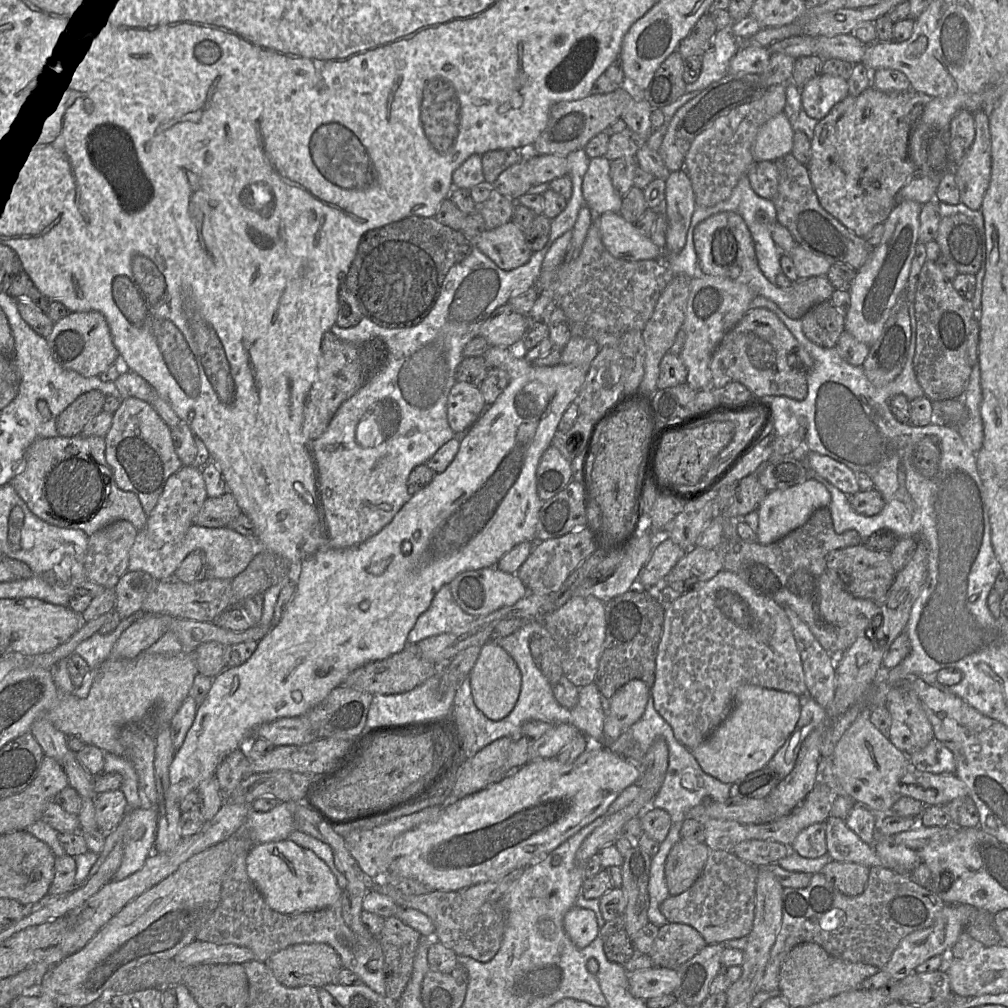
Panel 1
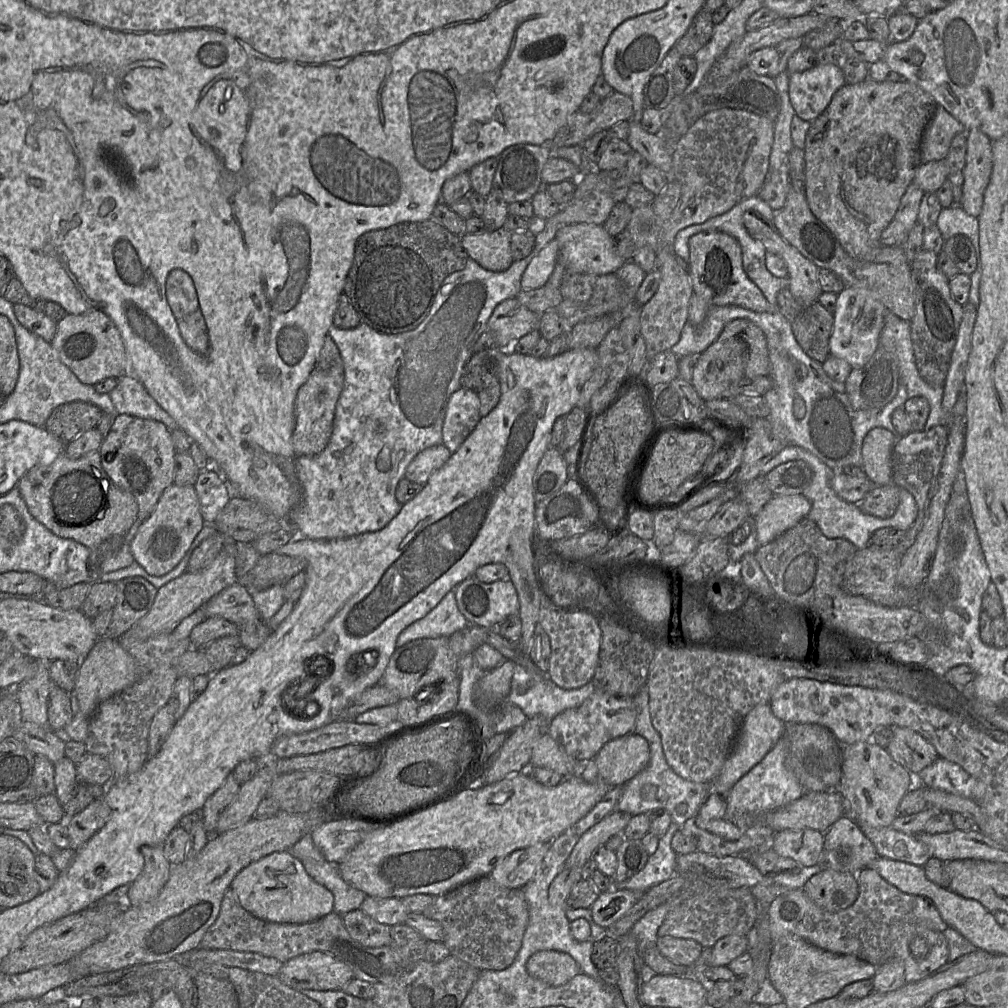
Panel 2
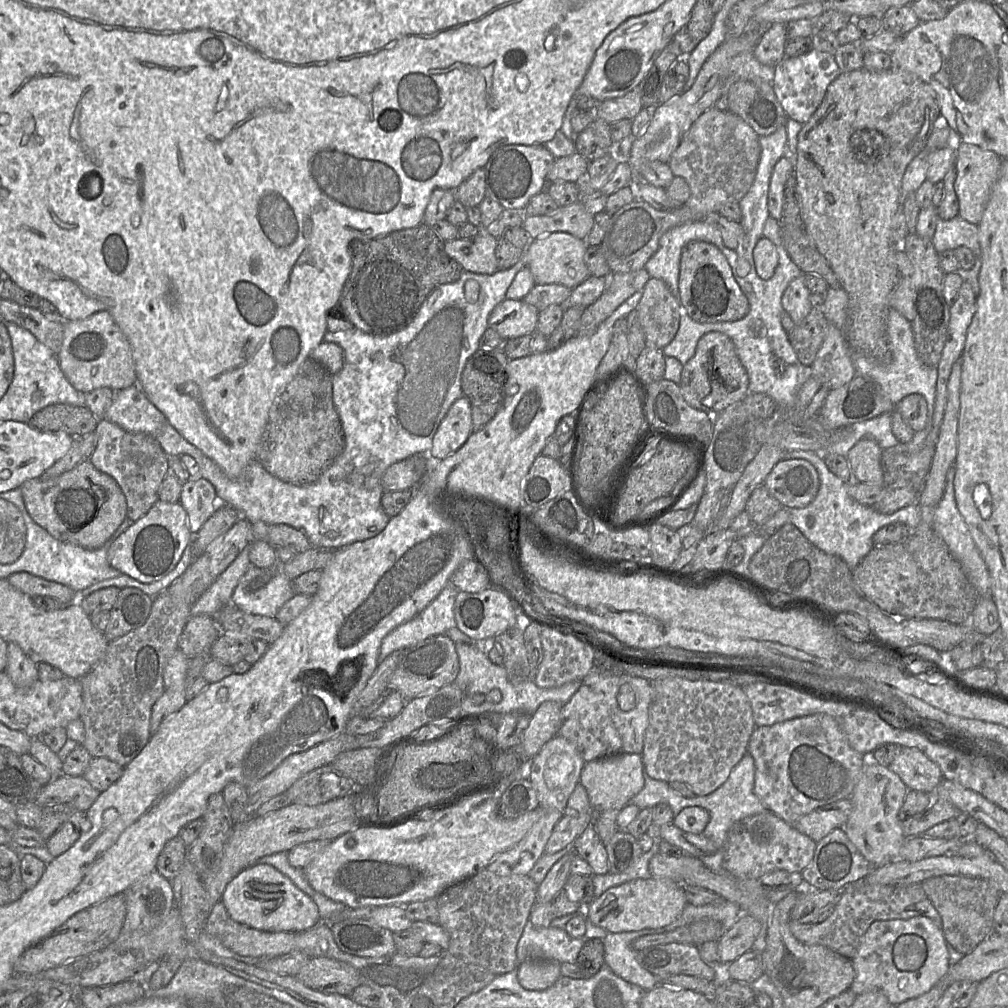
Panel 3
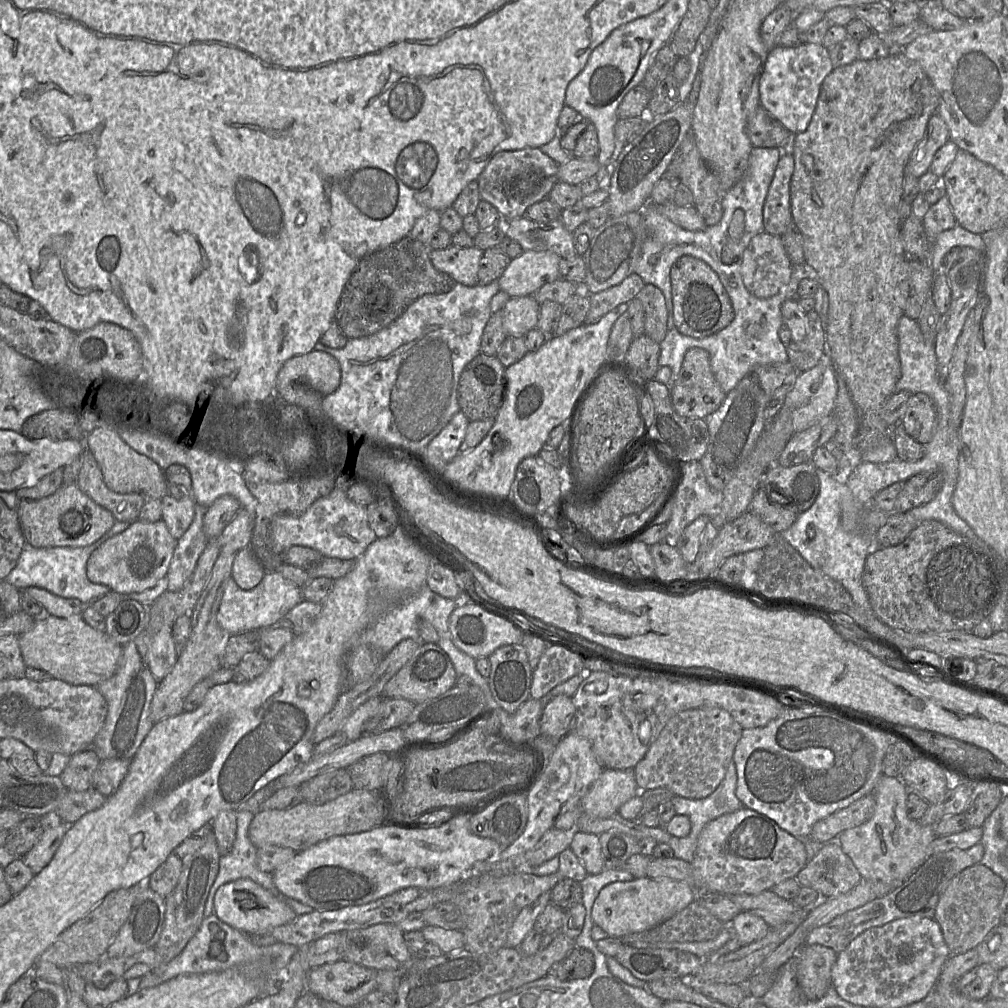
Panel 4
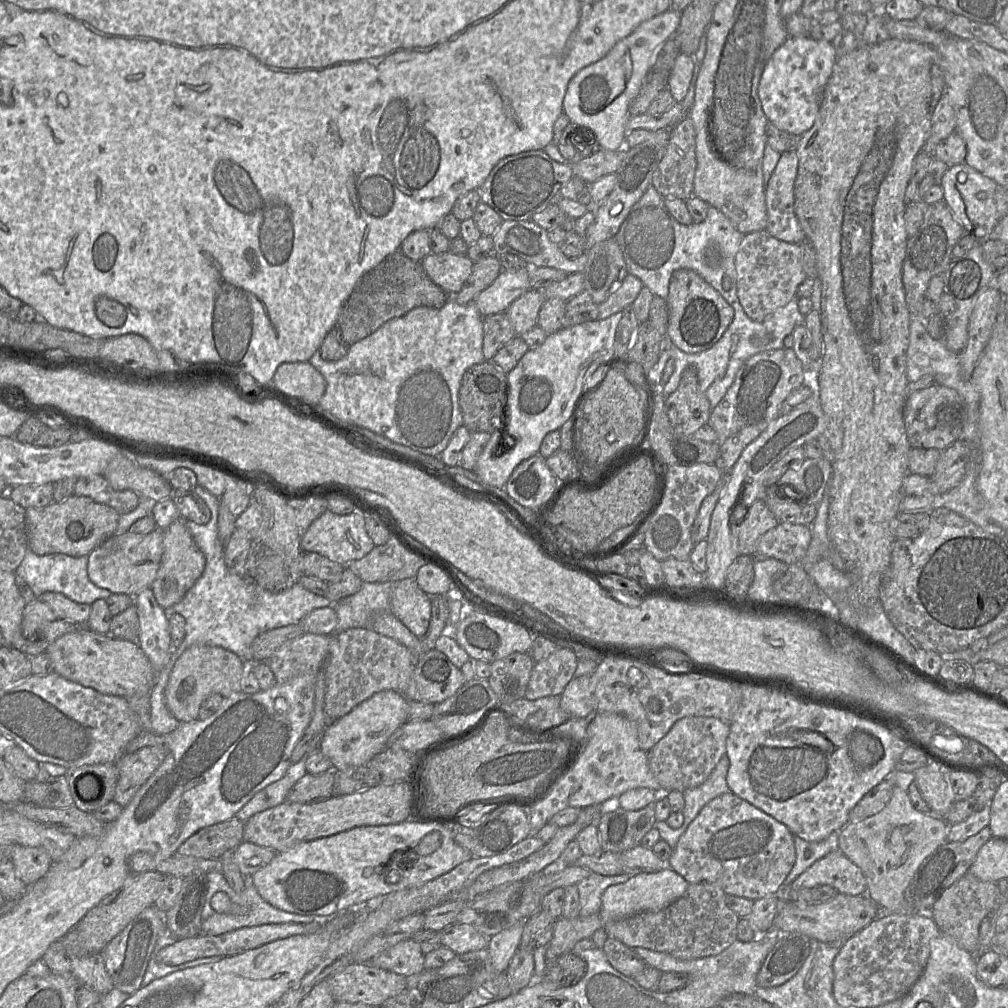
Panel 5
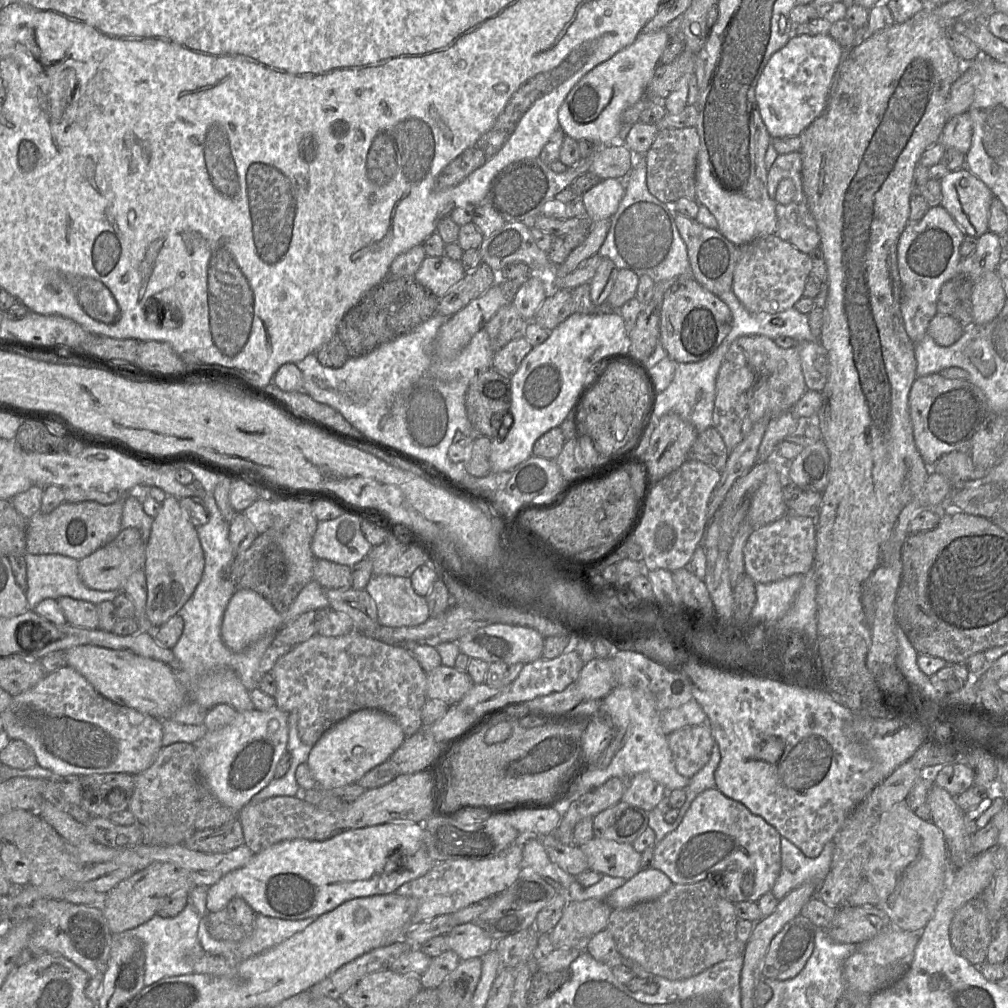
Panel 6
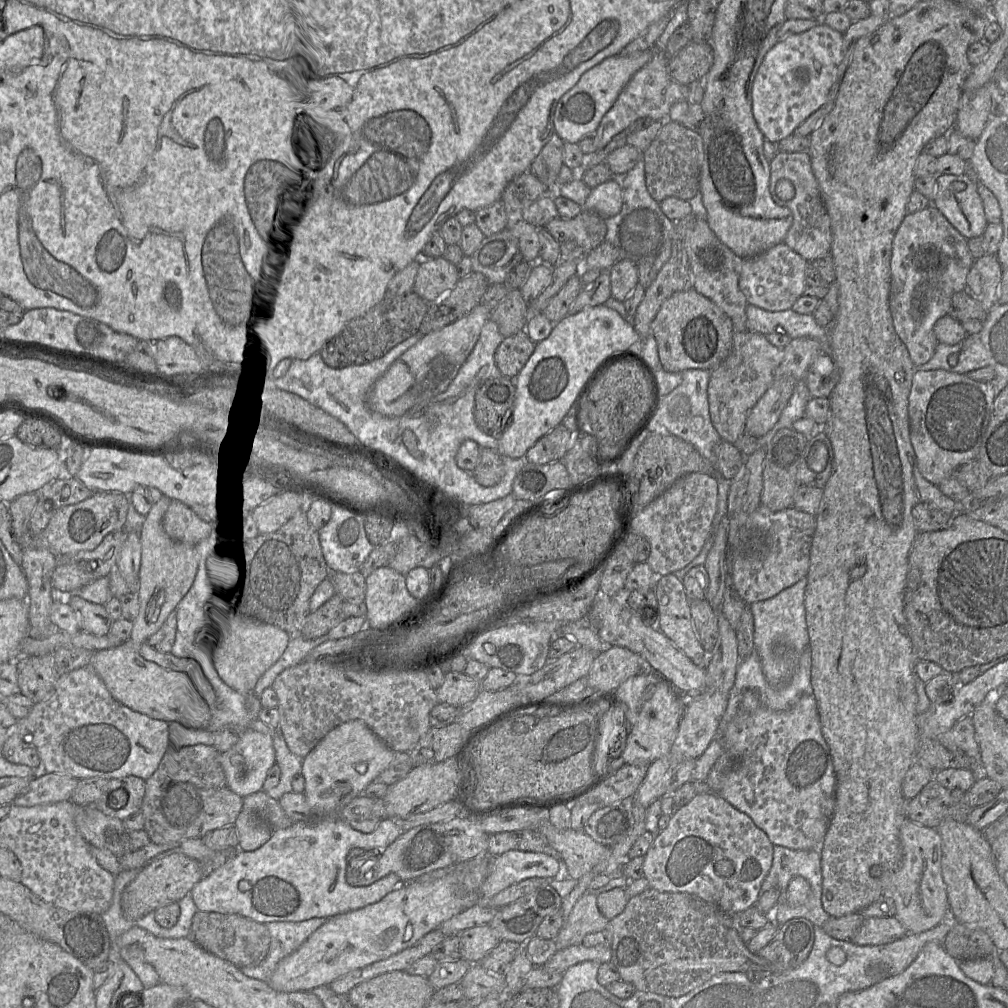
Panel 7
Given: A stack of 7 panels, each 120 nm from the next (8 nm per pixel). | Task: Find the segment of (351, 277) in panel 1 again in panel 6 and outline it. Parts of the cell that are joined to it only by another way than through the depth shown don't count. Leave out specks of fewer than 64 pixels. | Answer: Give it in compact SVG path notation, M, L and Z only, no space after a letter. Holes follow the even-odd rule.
M388 276L370 288L342 317L337 333L349 357L368 354L378 346L402 336L436 313L439 298L413 277Z

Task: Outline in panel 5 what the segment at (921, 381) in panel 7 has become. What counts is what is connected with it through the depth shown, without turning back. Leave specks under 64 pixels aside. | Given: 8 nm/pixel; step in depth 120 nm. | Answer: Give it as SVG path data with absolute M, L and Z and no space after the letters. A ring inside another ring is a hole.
M938 384L911 393L904 406L904 428L913 448L943 451L959 440L966 418L967 406L960 394Z

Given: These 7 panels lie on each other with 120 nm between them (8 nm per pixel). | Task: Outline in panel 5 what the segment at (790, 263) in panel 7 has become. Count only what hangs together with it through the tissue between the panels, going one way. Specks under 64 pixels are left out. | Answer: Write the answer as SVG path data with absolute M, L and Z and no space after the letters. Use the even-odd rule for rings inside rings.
M756 231L746 234L735 255L737 295L749 318L761 322L796 296L798 286L806 279L801 264L799 244L789 243Z

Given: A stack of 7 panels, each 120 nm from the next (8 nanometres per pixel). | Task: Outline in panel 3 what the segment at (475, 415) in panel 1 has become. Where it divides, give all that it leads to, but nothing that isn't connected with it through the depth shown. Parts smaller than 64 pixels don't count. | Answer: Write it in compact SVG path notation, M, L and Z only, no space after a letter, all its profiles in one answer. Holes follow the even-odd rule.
M462 395L451 405L438 426L433 436L432 447L427 454L427 462L428 459L440 461L456 452L467 441L472 432L472 405L468 398Z

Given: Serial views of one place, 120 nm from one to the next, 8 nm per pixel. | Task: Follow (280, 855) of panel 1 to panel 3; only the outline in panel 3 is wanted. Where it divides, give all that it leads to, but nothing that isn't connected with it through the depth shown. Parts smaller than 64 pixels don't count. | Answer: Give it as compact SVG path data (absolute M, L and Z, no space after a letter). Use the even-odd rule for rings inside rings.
M255 864L241 871L227 884L220 901L234 921L262 931L301 932L321 922L312 898L268 864Z

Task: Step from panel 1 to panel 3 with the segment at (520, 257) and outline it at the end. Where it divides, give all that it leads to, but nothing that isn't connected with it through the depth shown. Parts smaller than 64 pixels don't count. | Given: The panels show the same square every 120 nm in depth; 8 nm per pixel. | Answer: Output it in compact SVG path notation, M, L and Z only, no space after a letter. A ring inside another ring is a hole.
M485 230L473 238L455 238L444 241L445 253L458 262L464 271L491 275L498 271L495 256L498 238L490 235Z

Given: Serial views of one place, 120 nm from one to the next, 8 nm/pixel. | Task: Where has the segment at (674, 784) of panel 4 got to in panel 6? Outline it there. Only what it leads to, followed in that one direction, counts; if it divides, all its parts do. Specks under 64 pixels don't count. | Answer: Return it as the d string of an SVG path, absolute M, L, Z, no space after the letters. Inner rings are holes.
M709 724L685 726L667 737L677 772L689 779L708 763L716 743Z

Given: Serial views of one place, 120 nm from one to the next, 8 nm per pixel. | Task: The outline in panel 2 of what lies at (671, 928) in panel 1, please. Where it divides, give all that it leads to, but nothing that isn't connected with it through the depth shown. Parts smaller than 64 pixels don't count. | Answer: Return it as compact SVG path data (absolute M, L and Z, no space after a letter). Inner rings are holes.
M664 936L658 938L656 948L672 963L690 967L696 962L704 947L692 939Z

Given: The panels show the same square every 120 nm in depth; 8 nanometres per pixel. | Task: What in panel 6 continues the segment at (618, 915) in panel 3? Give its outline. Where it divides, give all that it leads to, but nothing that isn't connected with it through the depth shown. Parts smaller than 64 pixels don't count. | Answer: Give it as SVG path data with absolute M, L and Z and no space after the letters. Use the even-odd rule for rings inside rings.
M658 869L641 870L623 886L612 891L606 902L612 910L629 908L660 897L672 885L671 879Z

